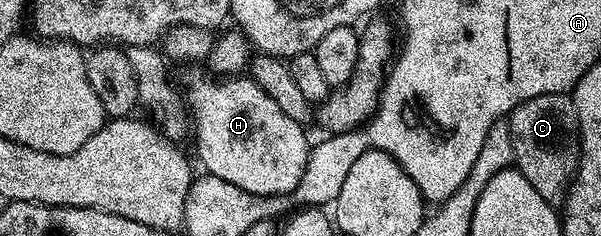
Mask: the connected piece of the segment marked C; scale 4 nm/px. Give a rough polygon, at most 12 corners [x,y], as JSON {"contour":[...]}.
{"contour":[[566,92],[509,113],[514,167],[553,206],[579,170]]}

